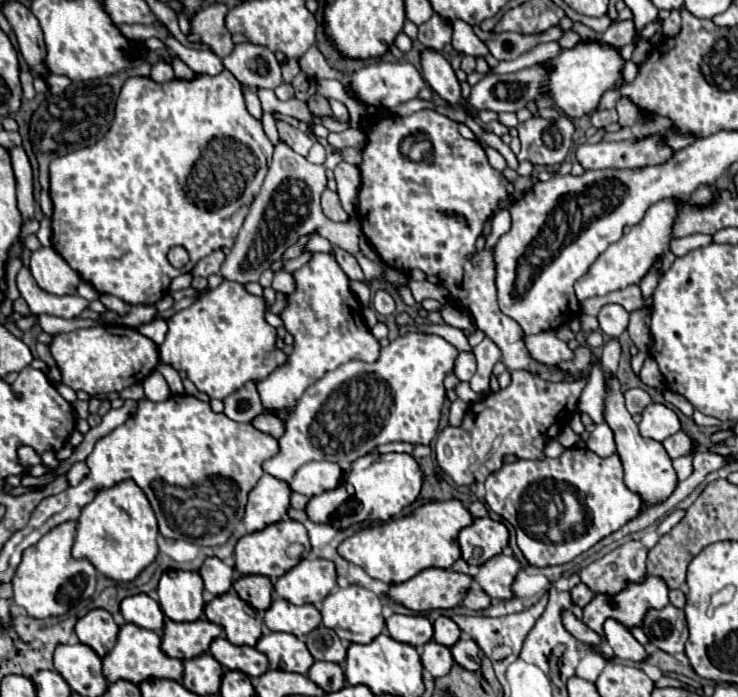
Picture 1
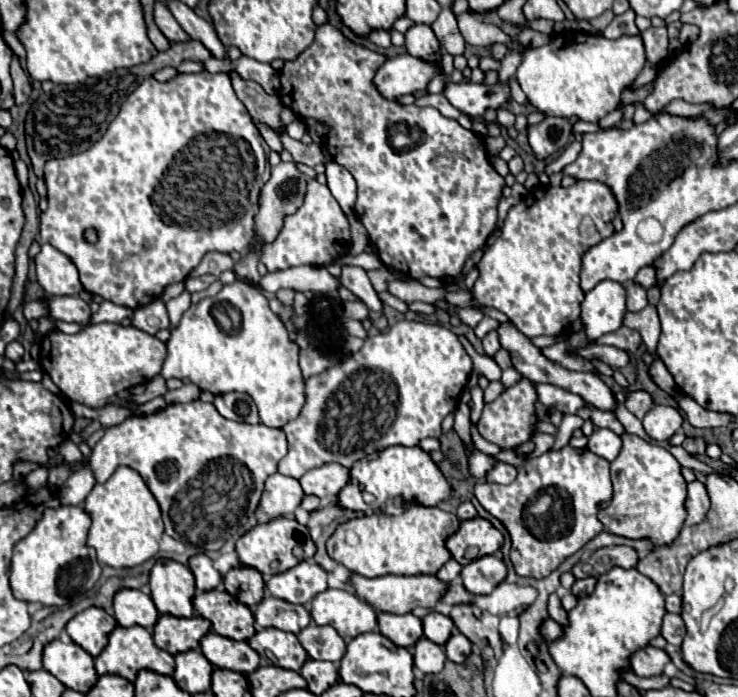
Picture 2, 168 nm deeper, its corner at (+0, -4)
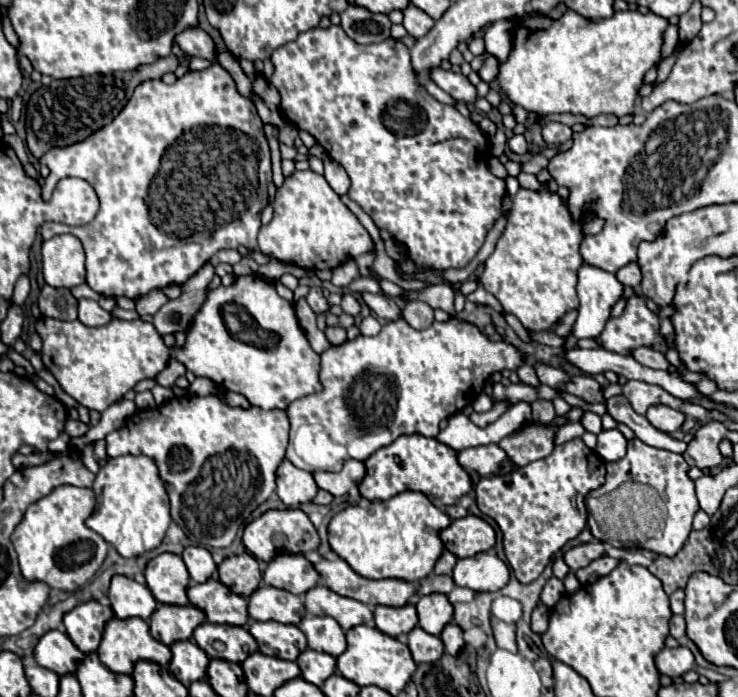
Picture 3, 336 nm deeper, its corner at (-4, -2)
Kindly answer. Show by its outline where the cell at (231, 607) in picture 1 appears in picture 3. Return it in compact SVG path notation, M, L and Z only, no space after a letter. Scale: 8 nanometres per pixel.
M208 580L204 584L192 584L188 588L190 604L206 614L208 622L246 626L248 622L248 602L244 596L234 594L228 586L218 580Z

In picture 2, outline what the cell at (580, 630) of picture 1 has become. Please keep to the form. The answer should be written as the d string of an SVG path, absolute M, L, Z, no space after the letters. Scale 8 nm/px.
M552 594L552 596L548 598L548 616L550 616L552 620L556 620L558 624L564 622L564 618L566 618L566 610L562 608L558 594Z

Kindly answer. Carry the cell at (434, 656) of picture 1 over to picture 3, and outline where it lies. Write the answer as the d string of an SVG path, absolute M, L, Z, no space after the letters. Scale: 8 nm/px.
M416 626L408 634L408 648L410 648L416 664L422 664L422 662L432 664L432 660L440 660L440 656L444 654L442 640L438 636L424 632L420 626Z

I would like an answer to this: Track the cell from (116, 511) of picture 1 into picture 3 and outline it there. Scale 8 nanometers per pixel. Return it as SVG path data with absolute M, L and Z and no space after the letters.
M118 456L112 458L96 474L94 486L96 510L86 520L86 526L98 532L124 558L136 558L158 548L170 526L170 504L158 470L148 456Z

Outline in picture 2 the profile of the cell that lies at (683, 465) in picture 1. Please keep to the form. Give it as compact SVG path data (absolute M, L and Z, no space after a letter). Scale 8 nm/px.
M696 480L696 482L688 484L686 506L688 506L688 518L686 518L688 526L700 524L706 518L706 512L710 508L710 500L708 500L708 494L706 494L706 488L702 482Z

